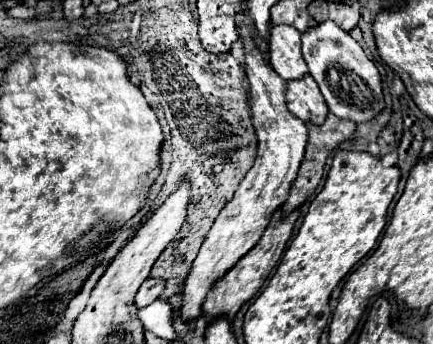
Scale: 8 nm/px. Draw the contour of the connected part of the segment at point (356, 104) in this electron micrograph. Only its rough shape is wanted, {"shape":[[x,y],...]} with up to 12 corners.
{"shape":[[335,23],[303,33],[303,57],[333,115],[383,109],[381,75]]}

